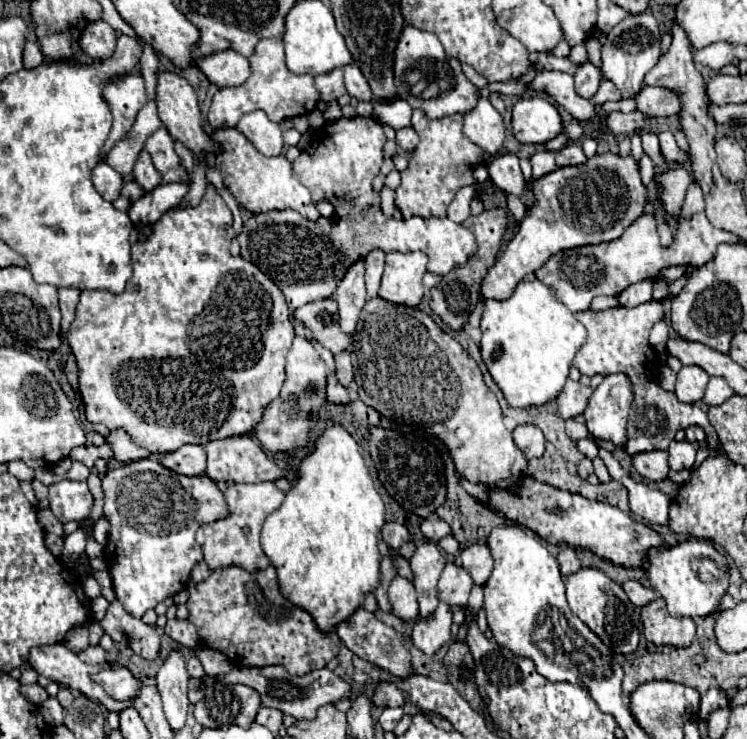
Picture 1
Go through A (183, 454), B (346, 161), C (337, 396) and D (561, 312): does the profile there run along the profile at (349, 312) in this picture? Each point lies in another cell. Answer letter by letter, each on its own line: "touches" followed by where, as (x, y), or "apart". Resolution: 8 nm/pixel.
A: apart
B: touches (344, 275)
C: apart
D: apart

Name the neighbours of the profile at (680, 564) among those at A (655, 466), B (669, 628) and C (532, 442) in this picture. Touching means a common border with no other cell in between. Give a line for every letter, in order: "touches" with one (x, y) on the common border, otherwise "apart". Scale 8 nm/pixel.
A: apart
B: touches (670, 612)
C: apart

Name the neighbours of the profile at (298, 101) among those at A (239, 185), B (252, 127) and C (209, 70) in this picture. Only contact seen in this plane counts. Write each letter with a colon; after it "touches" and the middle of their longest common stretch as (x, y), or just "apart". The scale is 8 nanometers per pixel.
A: touches (225, 126)
B: touches (262, 111)
C: touches (244, 80)

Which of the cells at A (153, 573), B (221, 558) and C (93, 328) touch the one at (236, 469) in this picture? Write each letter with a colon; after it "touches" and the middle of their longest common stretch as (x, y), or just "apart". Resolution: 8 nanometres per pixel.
A: touches (212, 480)
B: touches (248, 482)
C: touches (225, 437)

